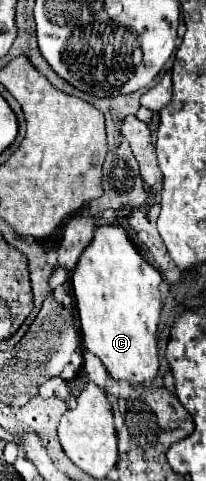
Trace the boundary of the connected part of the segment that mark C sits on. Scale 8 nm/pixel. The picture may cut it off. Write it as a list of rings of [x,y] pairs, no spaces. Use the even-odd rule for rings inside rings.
[[[116,224],[96,226],[94,238],[82,252],[70,280],[72,280],[72,292],[74,292],[74,300],[78,308],[80,334],[82,334],[84,348],[94,352],[102,360],[102,364],[106,366],[106,370],[110,372],[114,380],[152,382],[154,376],[158,374],[156,326],[158,326],[160,310],[162,310],[162,294],[160,294],[162,276],[138,252],[134,242],[130,240],[128,230]]]

